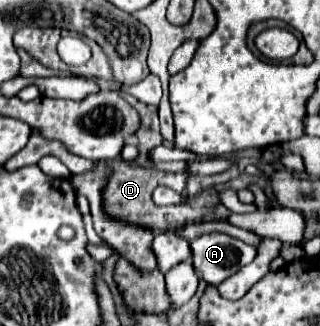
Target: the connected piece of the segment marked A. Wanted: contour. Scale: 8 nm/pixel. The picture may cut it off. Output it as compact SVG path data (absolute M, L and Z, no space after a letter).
M223 232L203 234L191 242L193 266L201 278L213 286L221 284L225 278L239 272L243 266L253 262L257 248L245 244Z

